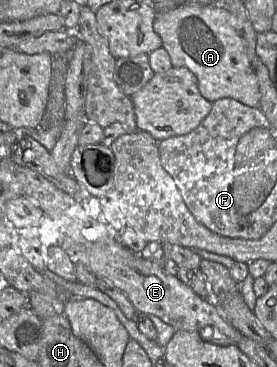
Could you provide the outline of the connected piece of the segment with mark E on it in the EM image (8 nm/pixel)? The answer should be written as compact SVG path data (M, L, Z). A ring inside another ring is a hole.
M102 219L91 221L82 229L77 225L68 225L64 235L61 248L71 256L74 264L81 261L96 276L112 282L127 296L138 313L156 315L176 331L196 331L204 341L220 346L237 345L244 337L222 316L212 300L198 295L178 278L172 260L166 259L160 265L133 252L116 239L116 234Z

